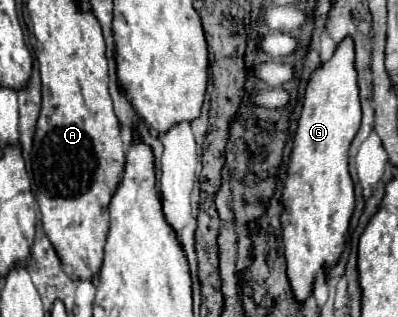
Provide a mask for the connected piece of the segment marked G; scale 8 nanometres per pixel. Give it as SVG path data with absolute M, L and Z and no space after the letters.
M344 37L334 55L316 67L304 93L304 105L294 135L288 175L282 191L282 235L288 277L298 301L304 301L316 273L336 265L354 211L354 183L348 173L348 149L360 127L360 91L354 67L354 41Z

